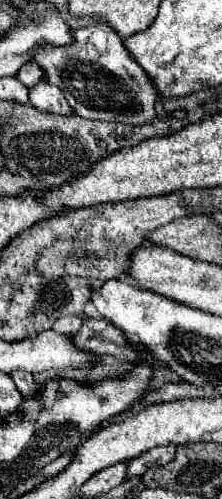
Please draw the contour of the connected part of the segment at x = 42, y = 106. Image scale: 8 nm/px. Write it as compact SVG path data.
M41 79L35 87L29 89L29 103L43 113L57 113L57 115L71 115L71 107L65 101L61 89Z

